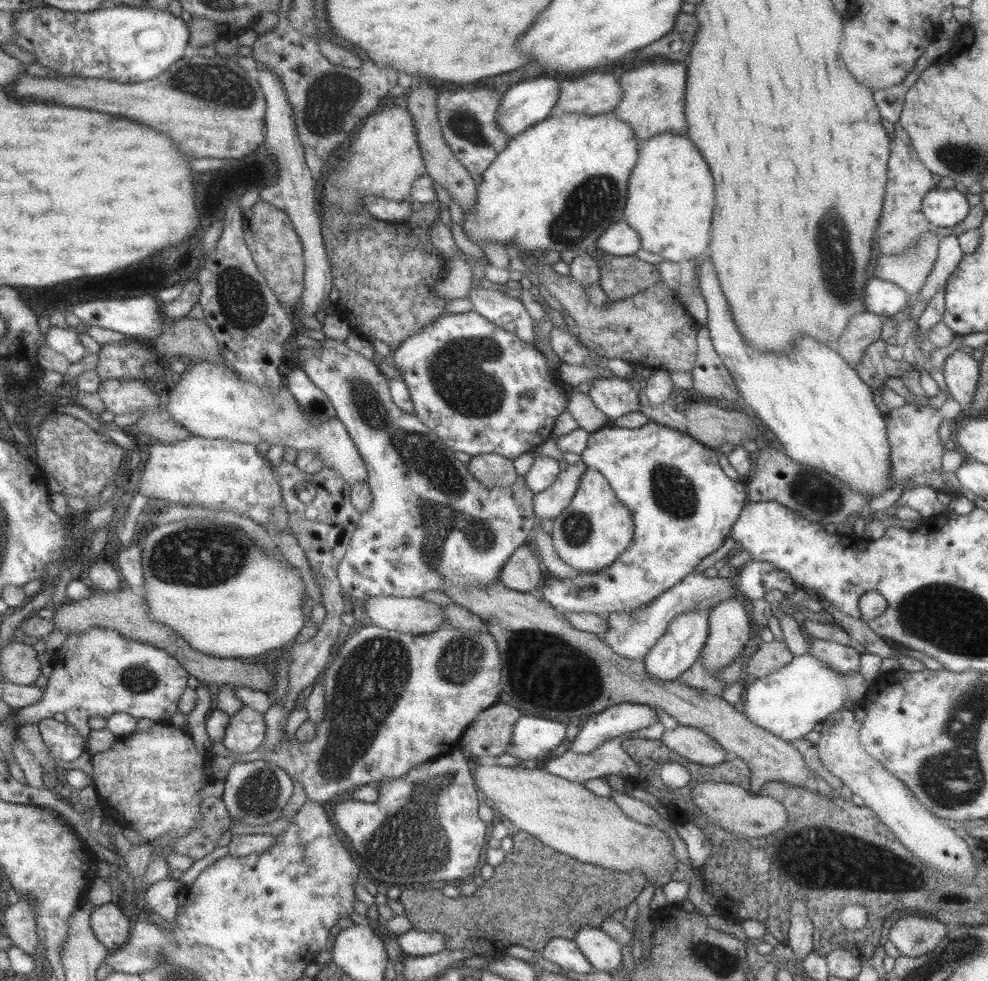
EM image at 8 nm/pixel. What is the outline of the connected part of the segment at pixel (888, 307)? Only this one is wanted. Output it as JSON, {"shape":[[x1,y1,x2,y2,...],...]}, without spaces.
{"shape":[[867,279,863,288,865,311,885,318,895,315,905,307,907,294,887,280]]}

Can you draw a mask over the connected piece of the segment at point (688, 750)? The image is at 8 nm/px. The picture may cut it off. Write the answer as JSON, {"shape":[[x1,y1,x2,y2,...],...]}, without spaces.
{"shape":[[677,724,672,730,664,730,660,741,688,762,701,766,719,766,725,762,726,750,701,730]]}

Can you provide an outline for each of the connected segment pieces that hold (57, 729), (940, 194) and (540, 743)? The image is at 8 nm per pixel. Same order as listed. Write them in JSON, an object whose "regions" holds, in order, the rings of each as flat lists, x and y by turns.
{"regions":[[[51,716,37,723,40,737,54,759,73,761,85,751,80,732,66,721,58,722]],[[934,186,921,199,921,213,933,227,951,228,969,212,965,195,955,188]],[[519,716,513,723,507,754,519,761,551,757,555,747,565,736,565,725,535,716]]]}

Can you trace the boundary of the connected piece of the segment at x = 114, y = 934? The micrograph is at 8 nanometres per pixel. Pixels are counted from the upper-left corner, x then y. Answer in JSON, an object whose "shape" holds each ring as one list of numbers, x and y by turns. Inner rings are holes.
{"shape":[[107,903,93,908,89,928,105,948,118,949,129,936,129,920,121,912,121,905]]}

